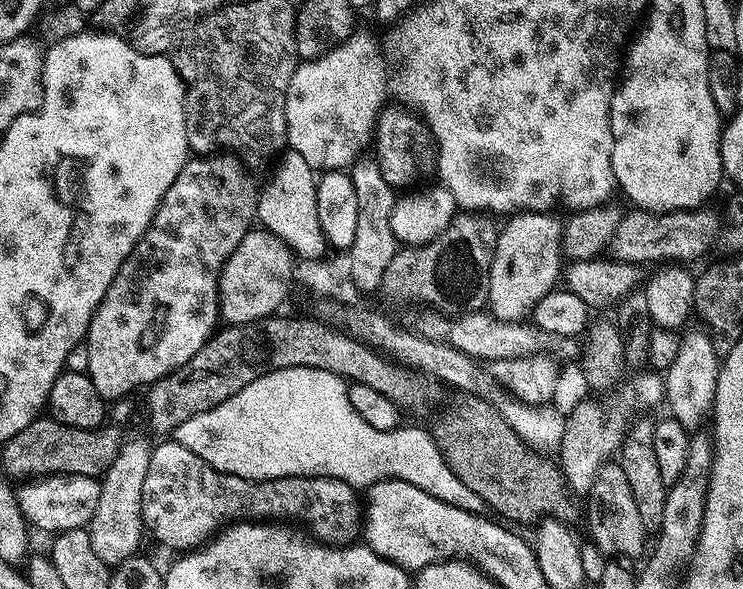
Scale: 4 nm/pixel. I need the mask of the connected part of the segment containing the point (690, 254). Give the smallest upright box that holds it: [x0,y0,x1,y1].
[607,210,718,264]

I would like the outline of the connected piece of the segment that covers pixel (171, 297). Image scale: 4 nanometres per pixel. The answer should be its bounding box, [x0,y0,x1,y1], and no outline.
[86,154,258,402]

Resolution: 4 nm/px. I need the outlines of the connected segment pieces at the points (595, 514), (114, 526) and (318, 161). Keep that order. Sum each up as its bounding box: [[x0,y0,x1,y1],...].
[[586,462,646,558],[87,441,152,566],[287,32,388,172]]

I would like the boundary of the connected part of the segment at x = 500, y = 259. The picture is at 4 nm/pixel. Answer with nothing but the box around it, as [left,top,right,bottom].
[487,212,562,321]

